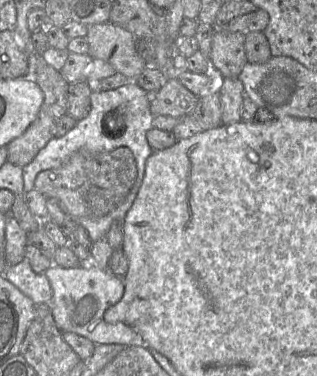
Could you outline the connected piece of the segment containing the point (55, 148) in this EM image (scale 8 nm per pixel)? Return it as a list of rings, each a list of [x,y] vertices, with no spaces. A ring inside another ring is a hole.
[[[129,81],[126,85],[115,90],[94,90],[91,93],[89,114],[84,119],[77,121],[75,127],[64,136],[52,137],[35,158],[23,167],[24,193],[26,194],[35,189],[35,179],[39,172],[60,167],[77,152],[101,153],[112,151],[117,147],[128,148],[132,152],[136,163],[136,178],[122,203],[100,218],[76,218],[76,222],[86,229],[92,242],[96,242],[102,237],[107,237],[112,222],[116,219],[125,219],[128,210],[131,208],[144,177],[147,158],[153,152],[146,138],[147,131],[153,127],[153,114],[150,106],[151,94],[138,86],[135,81]],[[113,112],[116,112],[115,116],[117,117],[111,114]],[[110,121],[117,122],[117,125],[113,125],[110,129],[110,132],[114,132],[113,136],[106,134],[107,125]]]

